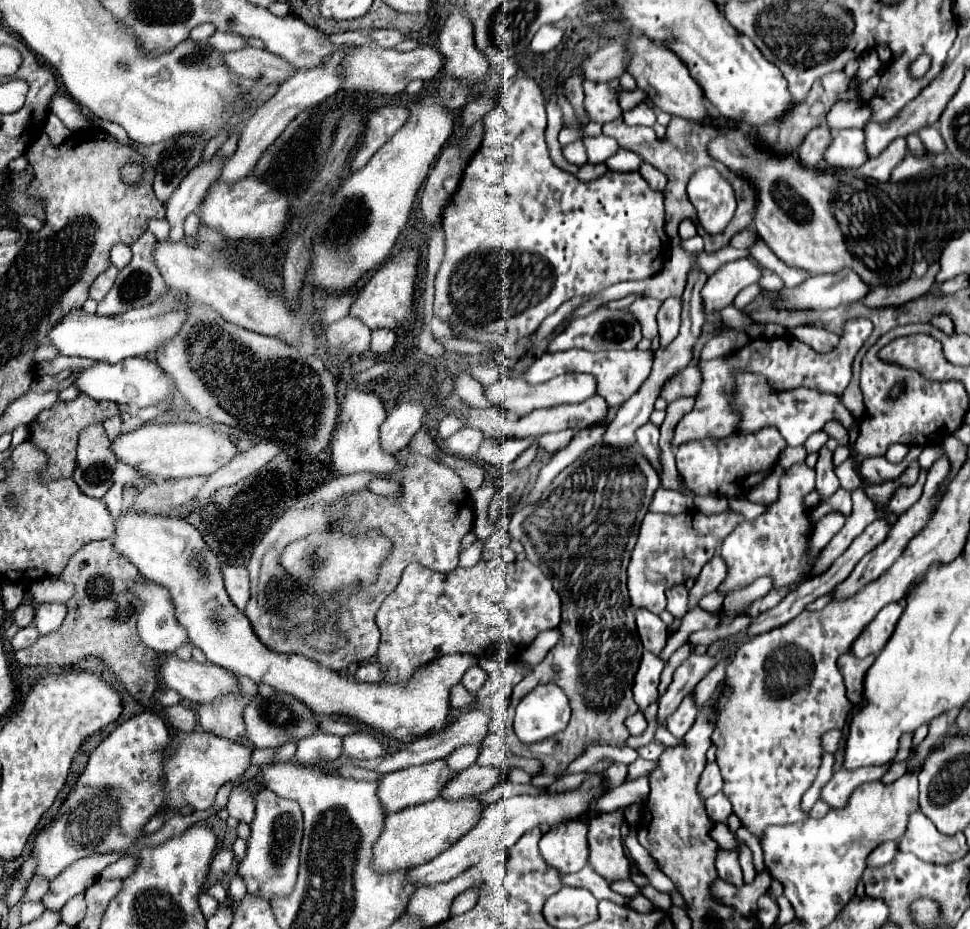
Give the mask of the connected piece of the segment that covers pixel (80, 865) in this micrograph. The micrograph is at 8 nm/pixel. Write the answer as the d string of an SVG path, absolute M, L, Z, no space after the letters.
M112 852L112 854L94 854L94 856L88 856L88 858L82 858L82 860L74 862L74 864L68 866L68 868L66 868L66 870L56 878L56 880L50 882L50 888L48 888L48 892L44 894L44 898L42 898L44 908L46 908L46 910L52 910L52 912L60 912L62 906L64 906L72 896L84 892L84 890L90 886L90 882L96 882L96 878L100 876L100 872L102 872L106 866L114 864L114 862L120 860L122 856L126 856L126 854L122 854L122 852Z

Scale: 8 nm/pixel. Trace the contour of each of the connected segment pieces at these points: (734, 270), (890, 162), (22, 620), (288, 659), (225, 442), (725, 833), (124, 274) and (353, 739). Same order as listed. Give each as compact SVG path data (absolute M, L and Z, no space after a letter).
M736 260L722 266L722 270L708 276L702 288L704 314L718 314L722 308L732 304L734 296L742 288L758 282L758 278L760 270L750 260Z
M904 136L896 138L894 142L890 142L890 146L886 150L882 150L882 154L878 154L876 158L870 158L864 166L860 166L858 176L874 178L878 182L888 182L892 170L896 168L896 164L902 162L906 152L908 152L906 138Z
M24 602L18 606L18 610L14 612L14 622L18 624L18 628L26 628L30 626L34 620L34 606L30 602Z
M124 510L116 518L112 542L114 550L130 560L146 580L170 592L178 624L188 630L192 646L200 648L210 664L246 676L256 684L268 684L278 692L286 692L300 702L306 702L306 706L318 714L348 714L358 722L382 730L398 742L408 744L424 734L442 730L448 724L450 688L462 680L468 668L478 664L476 656L452 654L428 662L404 682L358 682L354 676L342 676L306 656L276 654L268 650L256 638L244 612L230 602L218 558L212 554L202 534L186 520L166 514Z
M148 422L142 428L120 434L112 442L112 450L118 462L136 468L142 474L154 474L162 478L186 478L186 476L210 476L224 464L228 464L238 452L236 444L210 426L202 424L156 424Z
M718 822L714 828L712 828L712 838L718 842L718 846L730 850L730 852L740 852L740 840L736 838L736 834L732 834L726 824Z
M144 232L134 244L132 244L132 260L126 268L120 270L112 290L106 294L106 298L98 304L98 314L102 316L118 316L118 314L124 314L126 310L130 308L138 308L138 306L148 306L152 302L158 300L160 294L164 294L168 288L166 284L162 282L162 276L154 264L154 258L152 258L152 250L154 250L154 242L156 238L150 234L150 232Z
M358 732L352 736L344 736L344 754L356 756L360 760L368 758L380 758L386 756L386 746L370 732Z

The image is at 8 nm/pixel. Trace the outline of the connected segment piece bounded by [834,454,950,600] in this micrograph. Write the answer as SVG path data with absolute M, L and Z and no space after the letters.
M942 454L934 464L932 464L932 468L928 470L928 478L926 478L926 484L924 484L924 492L922 492L922 498L910 508L910 510L906 510L904 514L900 514L900 518L898 518L898 522L890 528L890 532L888 532L888 536L886 536L886 540L882 542L882 544L878 544L872 552L868 552L860 562L858 562L858 566L852 570L852 574L842 582L842 584L838 584L836 586L836 596L834 596L834 600L842 600L842 598L848 598L848 596L852 596L856 590L860 590L862 586L866 586L868 582L872 582L872 580L876 580L902 552L904 552L904 548L906 548L906 544L908 544L908 540L914 536L914 534L918 534L924 526L926 526L926 522L930 520L930 516L932 516L932 506L934 504L938 504L940 502L940 498L936 498L934 494L936 494L936 488L938 488L938 484L948 476L948 470L950 470L950 464L948 464L948 458Z

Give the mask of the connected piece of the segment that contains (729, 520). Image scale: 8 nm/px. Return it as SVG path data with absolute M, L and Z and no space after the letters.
M696 510L668 516L668 514L646 514L638 542L634 546L630 566L628 566L628 590L634 608L646 608L652 614L662 614L666 610L666 590L684 584L686 580L696 580L702 566L718 552L724 538L732 528L742 524L742 514L720 512L720 514L696 514Z

